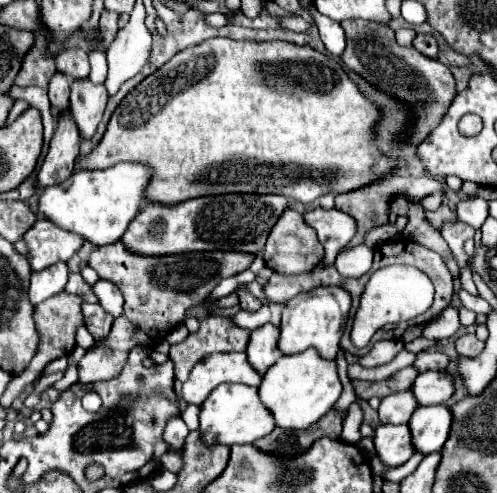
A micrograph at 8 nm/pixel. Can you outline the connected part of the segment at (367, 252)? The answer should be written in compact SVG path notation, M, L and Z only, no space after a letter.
M354 246L354 248L346 248L342 250L336 260L334 266L338 268L338 272L344 278L360 278L364 276L370 266L372 266L372 248L368 246Z

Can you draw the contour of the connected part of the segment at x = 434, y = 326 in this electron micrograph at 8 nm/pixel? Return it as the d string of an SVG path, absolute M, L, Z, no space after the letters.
M446 308L438 320L430 322L424 328L422 336L424 338L434 338L434 340L446 340L446 338L454 336L458 332L458 328L460 328L458 310L456 308Z

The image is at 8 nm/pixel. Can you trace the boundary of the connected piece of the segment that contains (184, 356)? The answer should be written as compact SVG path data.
M210 316L200 320L200 328L188 334L180 344L170 346L170 358L174 362L174 372L180 382L188 380L190 368L208 354L214 352L244 352L250 340L250 332L236 328L232 318Z

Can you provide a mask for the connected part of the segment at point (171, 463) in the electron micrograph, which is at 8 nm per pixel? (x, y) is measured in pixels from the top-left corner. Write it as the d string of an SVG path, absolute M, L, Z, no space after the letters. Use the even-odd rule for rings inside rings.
M166 452L164 456L162 456L162 466L164 468L168 468L170 472L180 472L180 468L182 468L182 460L180 460L180 452Z

